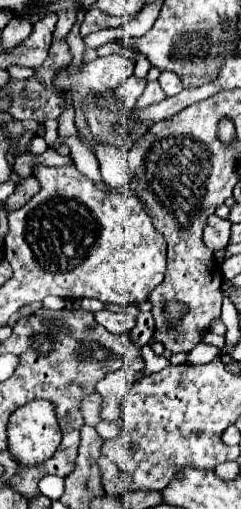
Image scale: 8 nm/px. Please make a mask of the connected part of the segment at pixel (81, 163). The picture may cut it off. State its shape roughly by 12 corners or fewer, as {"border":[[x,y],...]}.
{"border":[[77,135],[65,138],[76,168],[106,190],[98,161]]}

